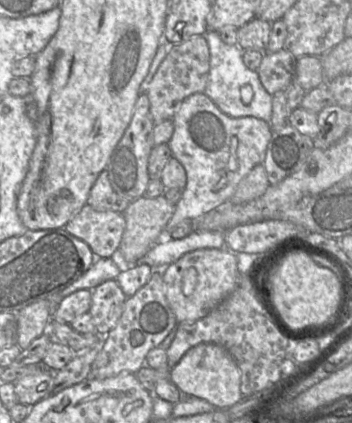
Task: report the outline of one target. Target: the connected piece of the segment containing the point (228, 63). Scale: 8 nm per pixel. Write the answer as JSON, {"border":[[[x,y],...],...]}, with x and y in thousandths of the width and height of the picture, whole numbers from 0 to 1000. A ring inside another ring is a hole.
{"border":[[[588,71],[577,87],[585,92],[597,125],[597,161],[585,206],[577,220],[642,272],[662,279],[724,277],[767,293],[773,272],[773,227],[750,210],[730,168],[696,156],[688,139],[690,118],[676,106],[639,104],[619,73]],[[707,201],[719,213],[719,232],[696,246],[685,236],[682,213]]]}

